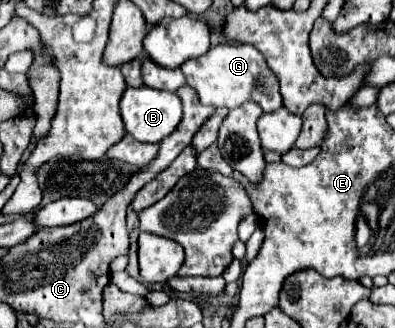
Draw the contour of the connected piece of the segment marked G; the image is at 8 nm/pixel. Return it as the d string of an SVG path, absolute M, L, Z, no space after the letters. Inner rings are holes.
M217 45L209 49L203 57L197 57L195 61L185 61L181 71L187 77L187 85L199 93L203 105L235 109L249 99L259 103L263 111L275 111L283 105L275 73L267 67L265 57L251 45ZM259 75L263 75L263 79L259 79Z

